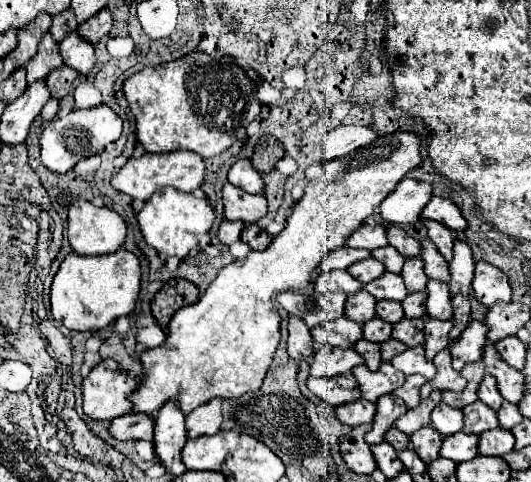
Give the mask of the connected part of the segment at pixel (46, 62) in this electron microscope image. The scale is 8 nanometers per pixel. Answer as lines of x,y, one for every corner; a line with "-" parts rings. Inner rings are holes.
45,32
43,38
41,38
41,42
39,42
39,52
25,66
25,70
27,70
27,82
31,84
33,80
47,78
49,72
53,68
61,66
61,64
63,64
63,58
61,58
61,52
59,52
59,42
51,36
51,32

